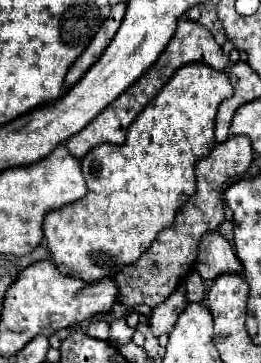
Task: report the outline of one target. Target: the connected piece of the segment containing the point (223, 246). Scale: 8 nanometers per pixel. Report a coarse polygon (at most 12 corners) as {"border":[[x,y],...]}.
{"border":[[220,232],[200,240],[194,268],[204,280],[240,272],[242,264]]}

